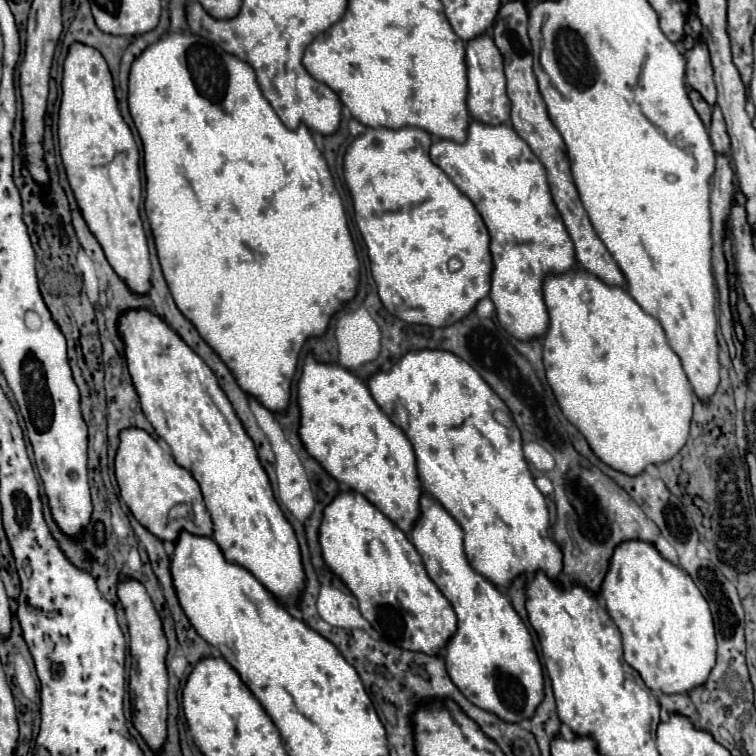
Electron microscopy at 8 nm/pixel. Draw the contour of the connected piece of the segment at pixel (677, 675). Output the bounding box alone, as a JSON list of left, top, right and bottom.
[600,542,716,694]

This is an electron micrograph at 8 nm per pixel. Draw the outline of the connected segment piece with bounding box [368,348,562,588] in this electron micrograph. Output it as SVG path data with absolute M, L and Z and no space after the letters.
M412 350L392 364L388 372L378 370L368 380L368 390L388 418L404 430L416 454L418 478L424 492L440 502L464 530L464 550L472 568L494 586L508 586L520 572L542 570L556 580L562 570L562 552L548 536L546 498L536 488L532 472L522 454L520 430L508 406L482 380L482 376L460 356L448 350Z

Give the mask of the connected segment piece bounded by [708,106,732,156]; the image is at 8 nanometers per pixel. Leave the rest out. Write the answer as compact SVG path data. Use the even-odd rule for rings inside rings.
M718 106L712 108L712 126L710 126L710 138L712 138L712 144L714 144L714 152L716 154L728 154L730 156L730 138L728 138L728 132L726 132L726 124L724 124L724 118L722 118L722 112Z

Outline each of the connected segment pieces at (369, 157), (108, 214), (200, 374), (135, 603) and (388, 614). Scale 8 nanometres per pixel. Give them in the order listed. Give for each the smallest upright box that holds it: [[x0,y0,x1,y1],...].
[[344,128,492,328],[58,42,152,294],[120,310,304,604],[118,580,168,754],[318,492,456,654]]

